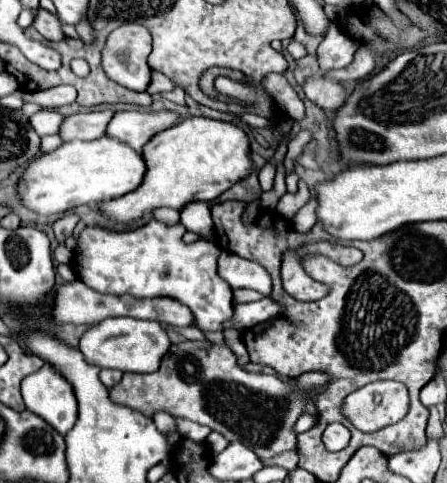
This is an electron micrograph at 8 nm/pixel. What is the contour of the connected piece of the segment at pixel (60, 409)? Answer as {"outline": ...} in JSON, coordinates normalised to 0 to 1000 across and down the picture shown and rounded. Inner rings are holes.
{"outline":[[[96,754],[47,791],[56,841],[145,903],[172,870],[172,824],[163,799],[114,758]]]}

